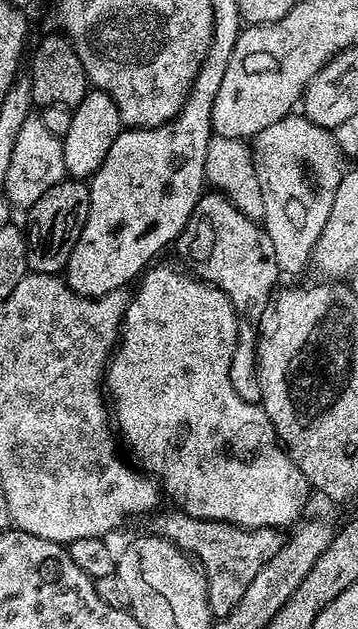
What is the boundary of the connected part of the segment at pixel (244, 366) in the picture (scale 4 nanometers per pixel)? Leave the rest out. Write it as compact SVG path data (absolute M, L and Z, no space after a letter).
M206 193L196 209L192 209L188 225L184 225L178 234L177 247L179 257L187 263L185 266L189 274L201 279L203 283L219 287L234 306L241 322L238 324L238 344L232 353L230 366L232 389L236 389L244 401L261 404L255 324L270 306L270 300L274 298L279 286L280 272L276 265L276 249L272 249L272 237L268 237L265 226L259 220L240 213L240 209L225 195Z

